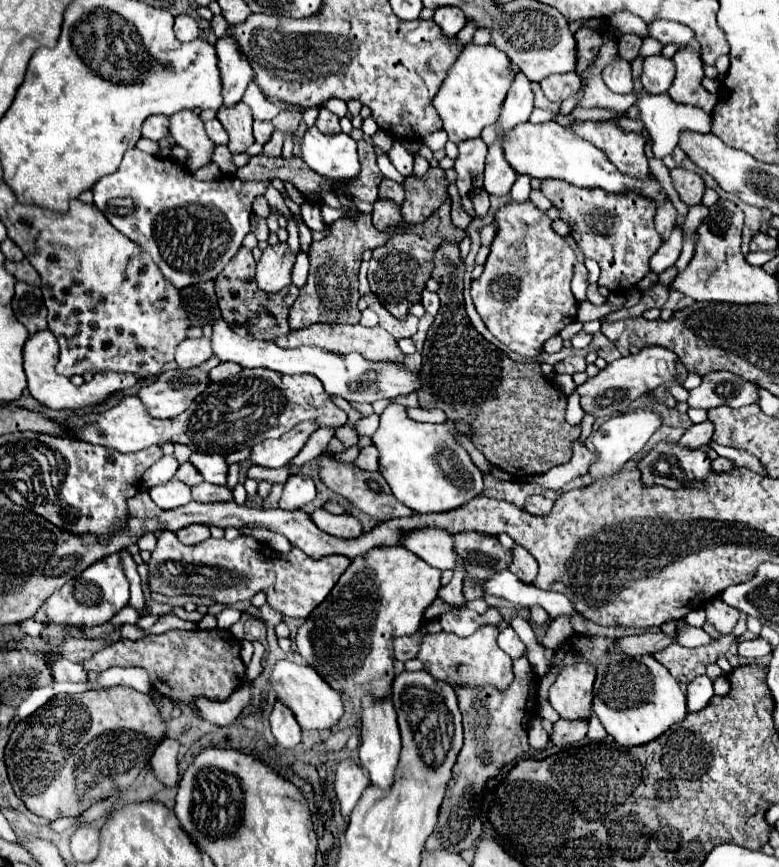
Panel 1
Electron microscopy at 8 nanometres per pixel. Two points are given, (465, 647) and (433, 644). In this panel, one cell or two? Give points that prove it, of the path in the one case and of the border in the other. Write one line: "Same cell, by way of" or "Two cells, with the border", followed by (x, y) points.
Same cell, by way of (449, 645)

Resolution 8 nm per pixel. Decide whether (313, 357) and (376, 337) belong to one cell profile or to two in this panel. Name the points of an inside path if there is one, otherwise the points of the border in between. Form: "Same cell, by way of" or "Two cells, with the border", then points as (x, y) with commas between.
Two cells, with the border (274, 341), (277, 346), (286, 349), (316, 346), (340, 355), (356, 352), (362, 354), (365, 360), (370, 360), (371, 362), (405, 363)

